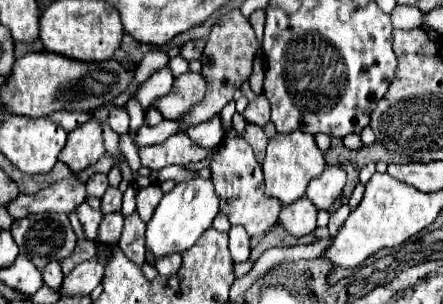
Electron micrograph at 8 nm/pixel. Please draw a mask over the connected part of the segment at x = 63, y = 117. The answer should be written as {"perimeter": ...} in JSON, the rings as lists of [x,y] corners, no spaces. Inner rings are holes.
{"perimeter":[[[96,108],[86,111],[84,113],[78,113],[74,111],[55,112],[50,115],[50,119],[61,125],[64,129],[66,129],[66,131],[70,132],[76,127],[79,127],[80,125],[89,121],[90,113],[95,109]]]}

